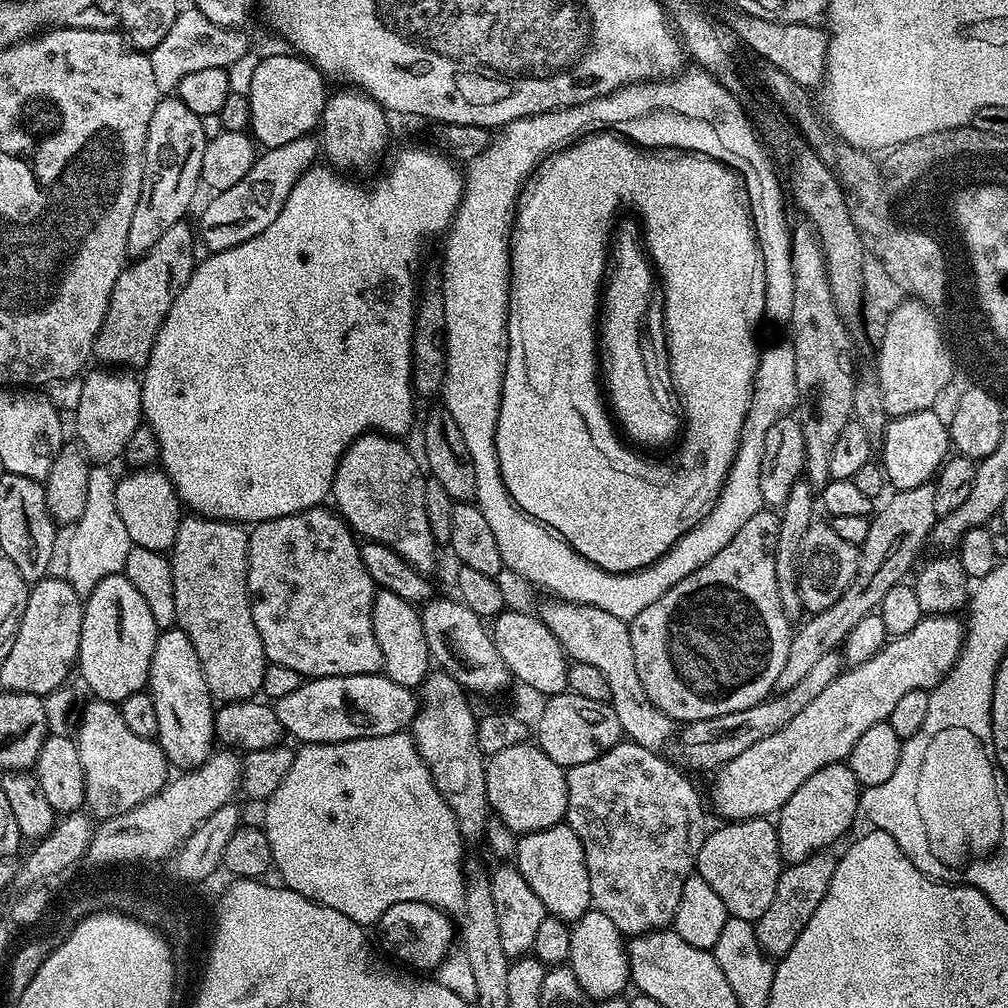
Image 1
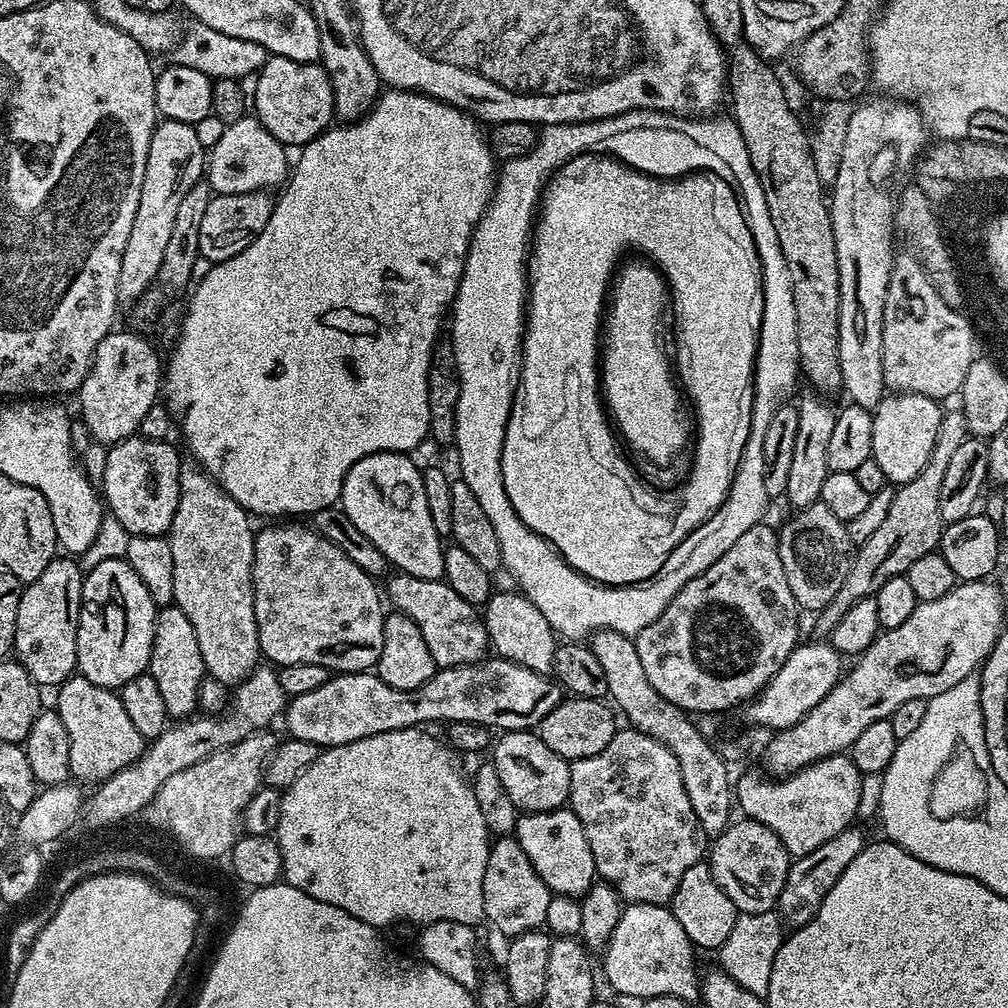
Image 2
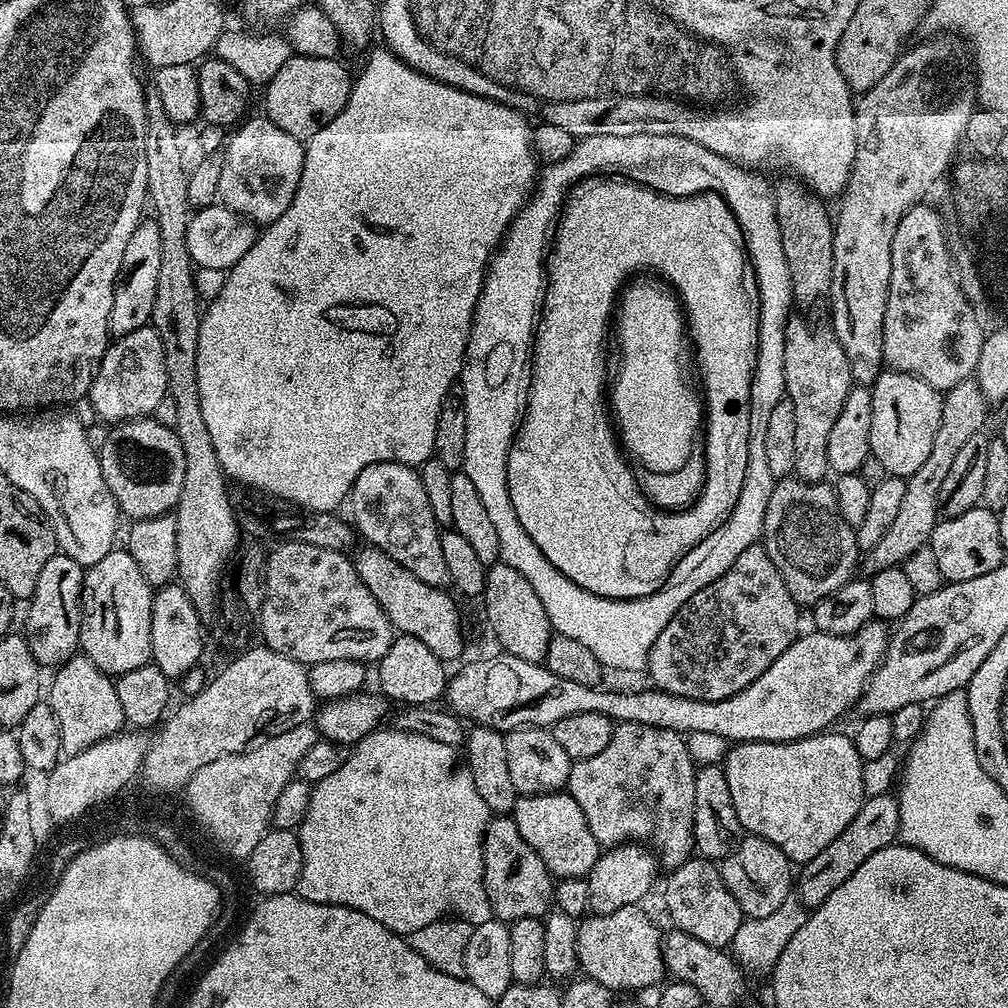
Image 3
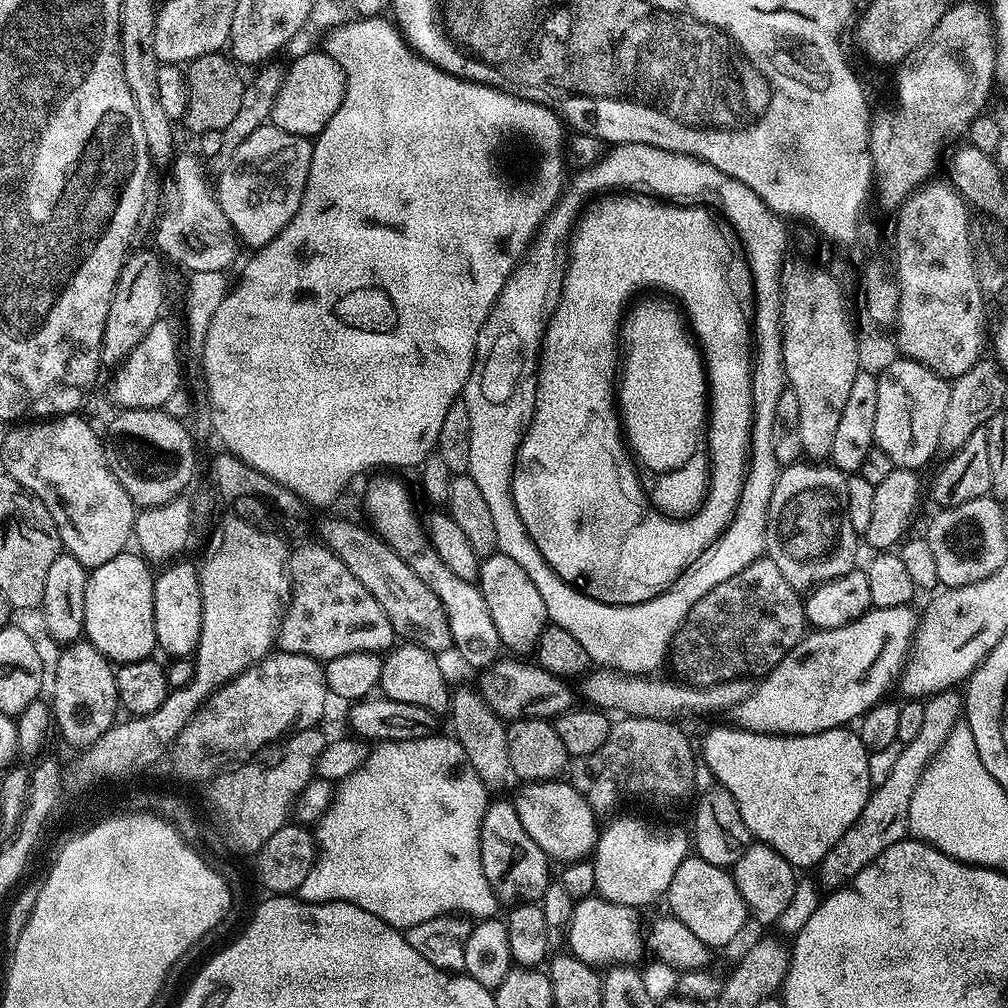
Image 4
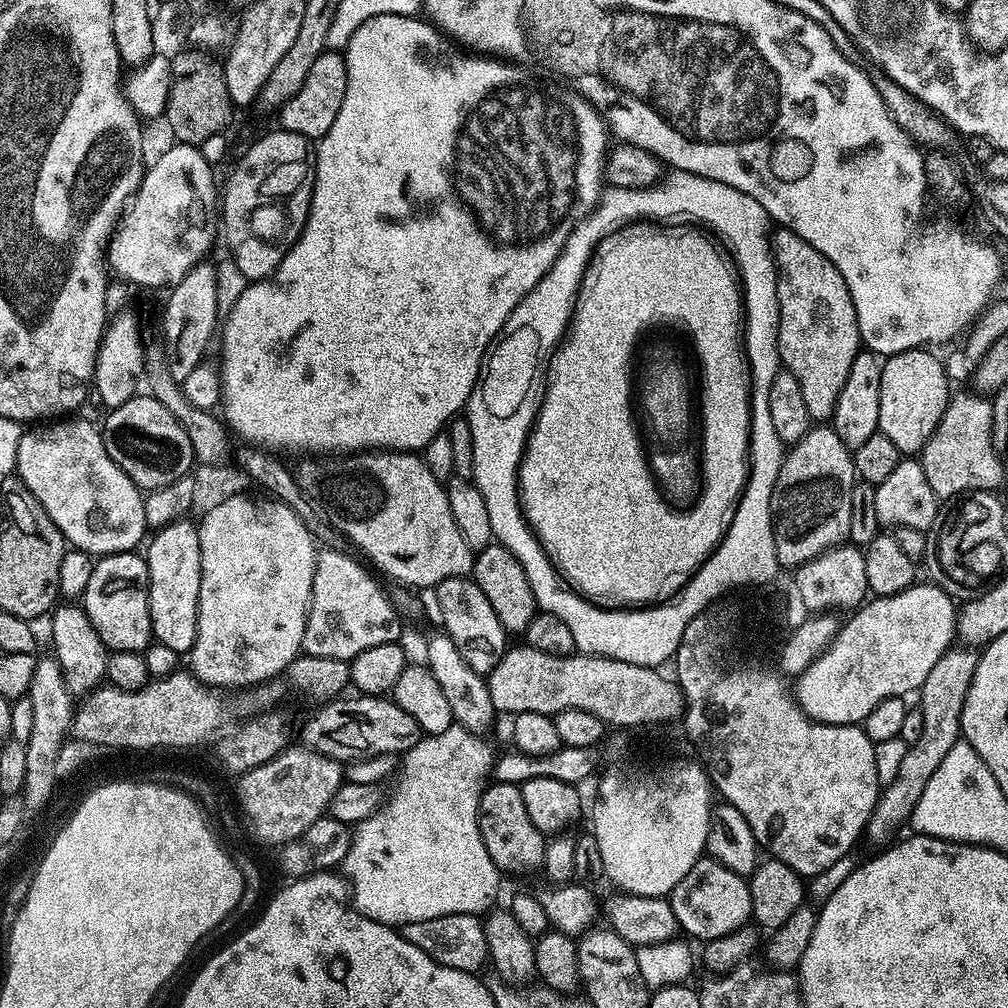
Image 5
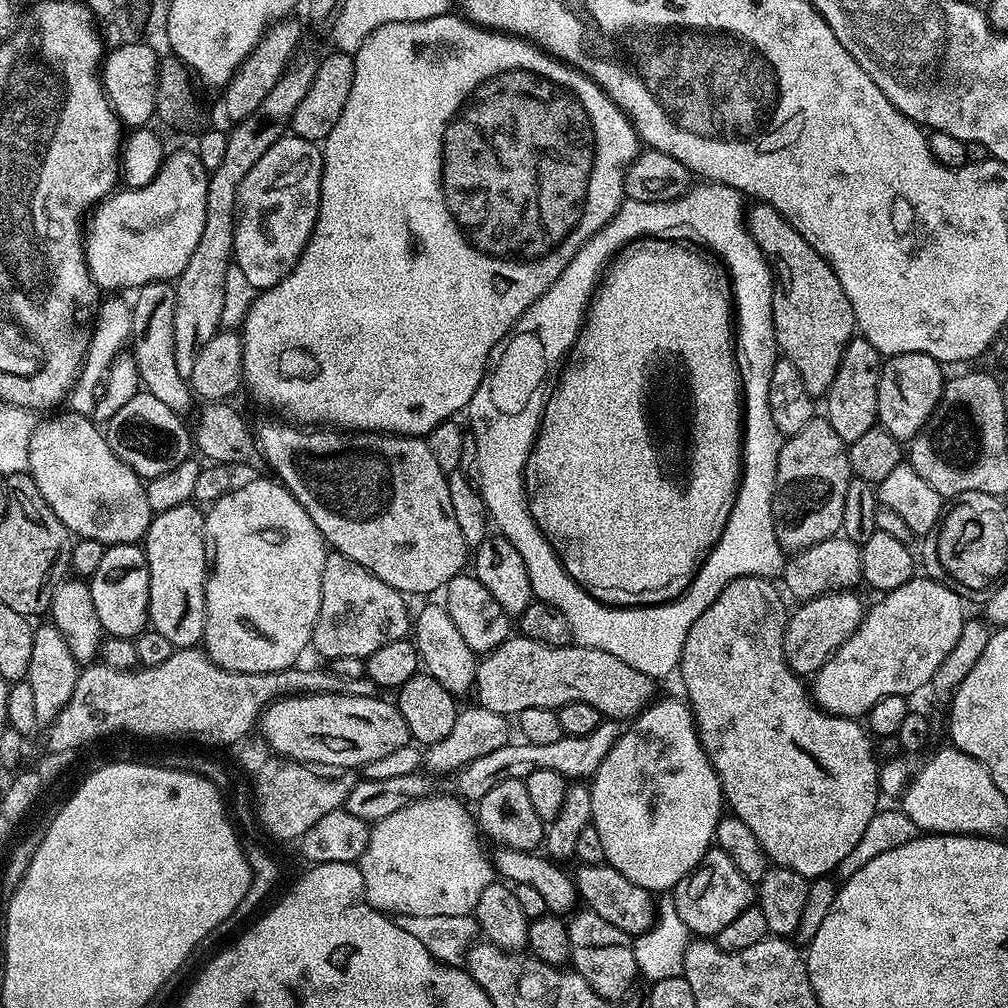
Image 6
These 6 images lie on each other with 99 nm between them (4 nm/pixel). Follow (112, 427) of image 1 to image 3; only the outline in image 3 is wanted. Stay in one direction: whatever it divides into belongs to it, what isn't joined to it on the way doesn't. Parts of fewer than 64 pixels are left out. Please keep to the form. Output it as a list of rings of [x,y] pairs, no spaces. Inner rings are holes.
[[[145,326],[125,336],[117,336],[109,343],[92,379],[92,389],[87,397],[92,400],[97,417],[109,425],[115,426],[126,420],[148,418],[155,413],[158,402],[168,395],[166,382],[166,354],[162,352],[162,338],[158,338],[155,328]]]

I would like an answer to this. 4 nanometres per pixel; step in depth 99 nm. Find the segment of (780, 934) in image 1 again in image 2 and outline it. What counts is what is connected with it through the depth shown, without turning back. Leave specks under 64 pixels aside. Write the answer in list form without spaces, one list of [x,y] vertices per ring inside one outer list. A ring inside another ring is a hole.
[[[849,826],[845,832],[830,838],[830,842],[822,842],[818,850],[814,850],[805,856],[797,856],[788,865],[786,882],[782,886],[782,894],[778,901],[778,915],[789,929],[795,930],[808,924],[818,914],[826,894],[842,878],[842,870],[862,854],[866,843],[866,837],[856,829],[856,826]]]

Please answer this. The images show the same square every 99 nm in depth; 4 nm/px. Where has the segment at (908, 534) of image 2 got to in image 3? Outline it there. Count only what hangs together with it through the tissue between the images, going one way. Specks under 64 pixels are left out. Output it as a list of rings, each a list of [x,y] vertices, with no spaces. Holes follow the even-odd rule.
[[[969,378],[958,386],[949,388],[943,393],[942,422],[938,422],[938,434],[934,438],[934,447],[918,470],[914,470],[912,476],[906,479],[906,494],[902,497],[902,507],[898,510],[890,530],[882,534],[878,546],[867,553],[869,569],[872,572],[880,572],[884,568],[895,568],[903,565],[914,550],[925,547],[932,539],[932,531],[938,519],[936,499],[938,490],[942,490],[942,478],[950,474],[950,466],[954,466],[954,458],[958,458],[958,450],[970,442],[970,438],[981,435],[985,431],[984,419],[988,416],[990,405],[988,399],[982,394],[982,390],[975,379]]]

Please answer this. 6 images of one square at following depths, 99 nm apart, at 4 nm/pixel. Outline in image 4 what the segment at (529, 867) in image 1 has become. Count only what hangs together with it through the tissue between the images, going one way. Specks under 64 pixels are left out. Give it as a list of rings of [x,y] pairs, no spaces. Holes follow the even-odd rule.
[[[567,779],[524,782],[515,792],[516,796],[511,797],[511,802],[518,810],[522,830],[526,830],[526,834],[530,834],[530,838],[542,846],[549,861],[571,862],[593,855],[596,840],[600,837],[600,828],[596,824],[597,809],[589,806],[586,798],[578,794],[578,790]]]

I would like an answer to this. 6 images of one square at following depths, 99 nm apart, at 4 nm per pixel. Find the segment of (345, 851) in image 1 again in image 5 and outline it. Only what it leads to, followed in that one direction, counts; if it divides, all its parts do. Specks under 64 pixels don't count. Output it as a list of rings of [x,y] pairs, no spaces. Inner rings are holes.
[[[452,723],[450,730],[442,730],[442,734],[437,736],[421,735],[420,740],[409,752],[403,753],[402,767],[399,769],[400,777],[396,780],[396,785],[392,788],[392,793],[387,793],[386,799],[376,809],[372,816],[366,817],[360,824],[355,825],[350,836],[348,852],[342,861],[343,875],[346,877],[346,884],[352,887],[351,907],[362,913],[366,918],[370,918],[379,924],[391,924],[393,926],[403,926],[410,923],[424,922],[427,919],[439,918],[450,914],[470,914],[479,917],[487,913],[493,907],[496,895],[500,892],[500,879],[502,873],[494,866],[490,854],[486,854],[486,846],[482,842],[480,833],[480,799],[485,788],[490,783],[490,777],[494,772],[494,755],[488,749],[487,744],[475,732],[467,732],[465,728],[457,723]]]

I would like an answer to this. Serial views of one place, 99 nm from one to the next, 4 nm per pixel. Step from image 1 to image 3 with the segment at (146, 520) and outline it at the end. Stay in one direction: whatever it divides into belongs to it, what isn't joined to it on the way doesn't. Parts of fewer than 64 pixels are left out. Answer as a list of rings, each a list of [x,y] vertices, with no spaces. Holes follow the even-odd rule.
[[[155,418],[126,420],[109,427],[109,437],[98,452],[102,466],[102,478],[106,478],[106,486],[110,486],[110,494],[118,502],[121,513],[129,516],[129,521],[145,520],[155,516],[169,515],[180,501],[182,494],[182,478],[186,478],[186,454],[182,452],[182,442],[174,428],[162,426]]]

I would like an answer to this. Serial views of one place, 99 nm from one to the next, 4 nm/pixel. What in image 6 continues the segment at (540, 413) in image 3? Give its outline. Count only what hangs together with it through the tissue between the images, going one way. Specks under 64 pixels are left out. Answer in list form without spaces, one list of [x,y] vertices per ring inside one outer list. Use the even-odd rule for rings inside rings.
[[[641,238],[621,248],[612,257],[605,273],[600,277],[595,296],[588,305],[588,315],[584,318],[584,326],[580,336],[572,345],[572,365],[559,373],[560,385],[555,385],[544,405],[544,418],[540,422],[540,431],[536,434],[536,442],[532,445],[532,453],[528,456],[528,465],[524,467],[524,490],[528,493],[528,508],[532,512],[534,522],[542,530],[542,534],[552,543],[552,549],[559,553],[563,566],[574,578],[597,599],[604,604],[617,608],[638,608],[653,604],[666,604],[682,595],[692,585],[696,572],[704,565],[704,560],[712,550],[716,539],[722,534],[724,521],[730,518],[730,510],[736,501],[736,489],[742,471],[742,385],[740,383],[740,367],[736,365],[738,355],[734,347],[734,301],[732,286],[723,271],[715,263],[711,264],[704,256],[683,248],[683,243],[667,238]],[[669,356],[682,357],[687,363],[692,389],[696,403],[696,448],[712,448],[712,464],[706,464],[706,498],[694,498],[694,504],[674,502],[674,490],[662,490],[662,482],[626,482],[622,476],[622,460],[620,448],[652,448],[648,444],[648,432],[644,432],[644,408],[640,408],[640,400],[644,400],[644,380],[648,380],[648,368],[655,368]]]

